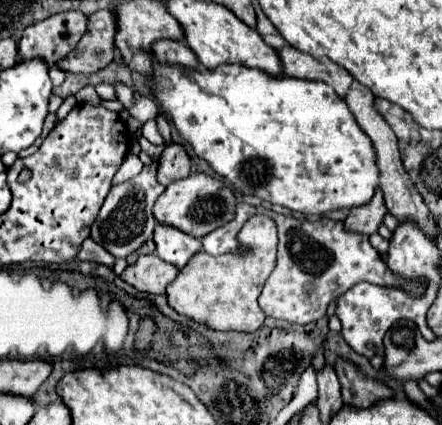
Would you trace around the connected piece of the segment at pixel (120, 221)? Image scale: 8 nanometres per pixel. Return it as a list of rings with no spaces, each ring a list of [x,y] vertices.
[[[151,159],[151,163],[145,165],[137,177],[123,181],[119,185],[113,185],[113,189],[109,191],[109,195],[99,211],[99,217],[95,219],[95,223],[91,227],[91,239],[95,243],[103,245],[115,257],[127,257],[127,255],[135,253],[153,235],[157,221],[155,221],[151,209],[153,209],[157,197],[165,191],[165,187],[155,179],[157,161],[159,159]]]

